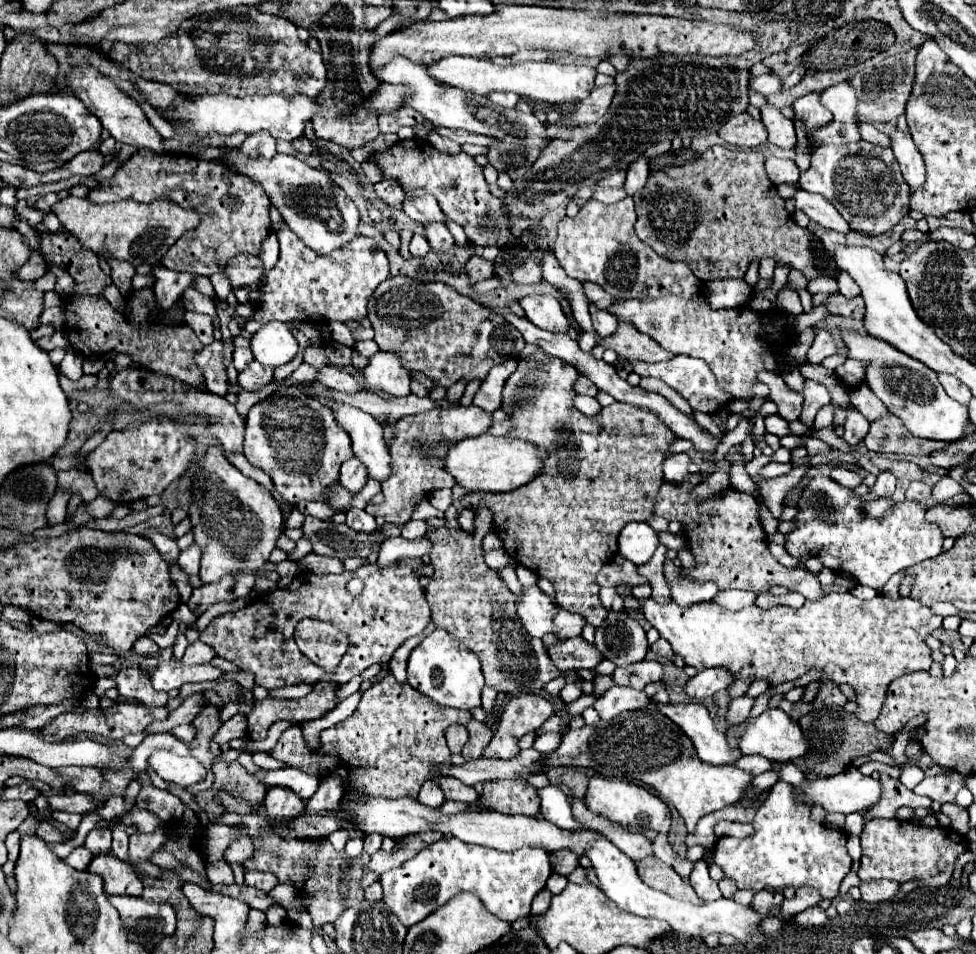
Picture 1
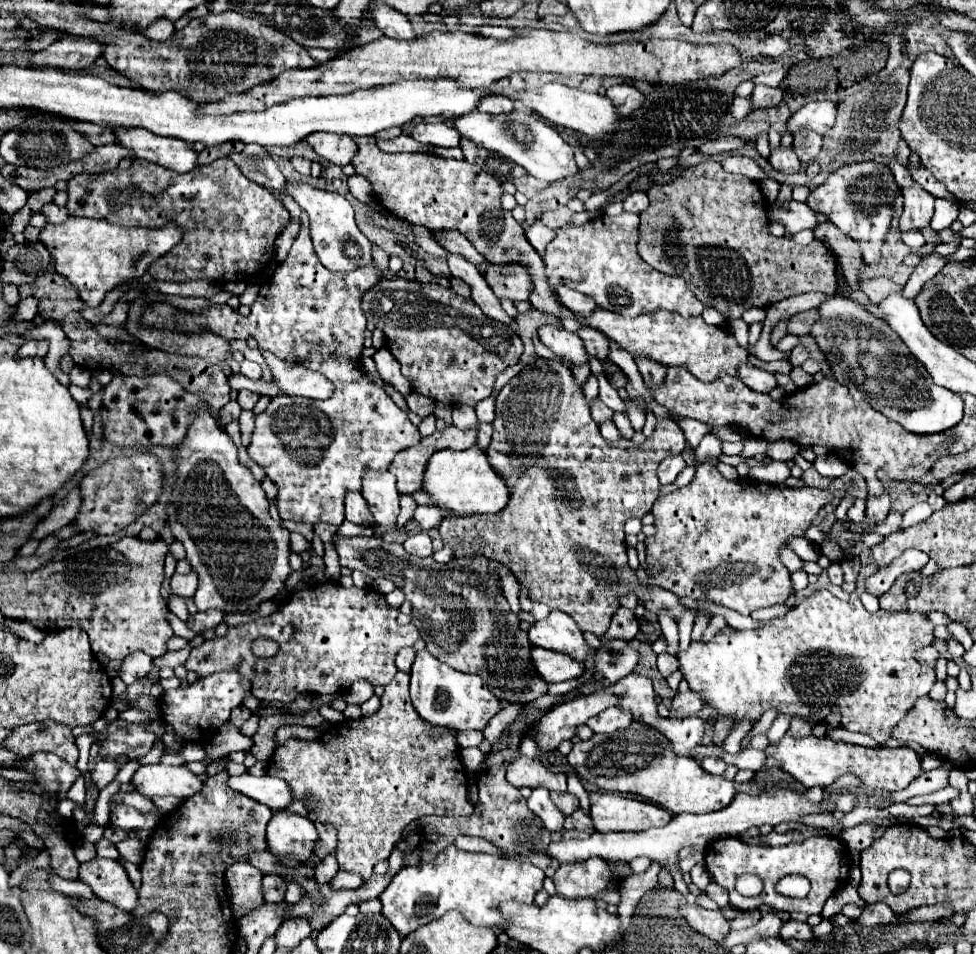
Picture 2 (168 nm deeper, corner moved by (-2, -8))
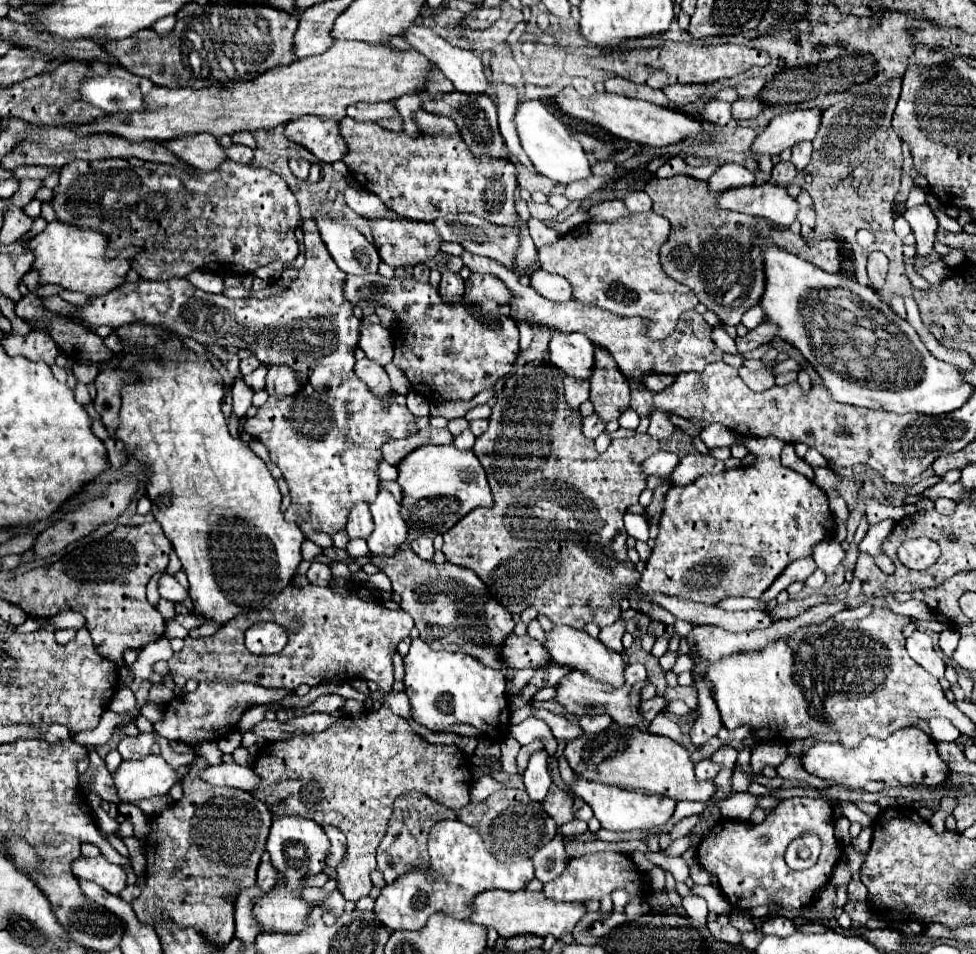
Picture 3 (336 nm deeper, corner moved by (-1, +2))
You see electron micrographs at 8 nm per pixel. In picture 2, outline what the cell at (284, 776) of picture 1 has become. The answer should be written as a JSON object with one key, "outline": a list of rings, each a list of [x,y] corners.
{"outline":[[[239,775],[239,777],[229,777],[229,787],[267,805],[273,811],[285,809],[291,805],[291,787],[283,783],[279,777],[255,777],[255,775]]]}

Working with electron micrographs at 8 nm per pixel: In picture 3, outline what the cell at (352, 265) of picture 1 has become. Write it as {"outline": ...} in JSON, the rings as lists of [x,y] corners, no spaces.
{"outline":[[[316,221],[302,223],[304,233],[304,249],[306,249],[306,263],[300,269],[300,275],[288,289],[284,289],[276,297],[268,299],[228,299],[226,295],[206,293],[194,287],[188,279],[172,277],[170,281],[136,281],[136,283],[122,283],[114,291],[102,297],[90,297],[88,303],[76,305],[76,315],[72,317],[82,327],[100,327],[108,325],[116,329],[118,325],[144,321],[148,325],[164,325],[172,333],[180,337],[192,337],[194,341],[202,343],[204,347],[218,345],[218,347],[238,347],[248,349],[252,355],[264,361],[280,361],[280,365],[288,365],[294,369],[302,381],[300,389],[292,397],[284,399],[268,399],[264,407],[258,409],[256,417],[248,419],[244,431],[254,435],[262,441],[272,461],[282,469],[282,475],[290,487],[292,503],[284,513],[286,521],[296,523],[304,533],[320,531],[334,535],[346,527],[350,509],[356,503],[372,503],[378,495],[378,475],[376,465],[382,459],[382,443],[390,439],[406,439],[414,435],[416,417],[408,411],[408,407],[400,407],[394,399],[386,405],[378,397],[374,397],[368,387],[356,377],[354,373],[354,349],[358,345],[358,319],[352,313],[352,303],[346,301],[342,291],[342,273],[326,247],[322,245]]]}

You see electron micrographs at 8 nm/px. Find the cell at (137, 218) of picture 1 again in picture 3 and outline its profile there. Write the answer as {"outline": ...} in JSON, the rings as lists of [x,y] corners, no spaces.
{"outline":[[[60,221],[48,223],[42,233],[38,233],[34,239],[26,243],[26,249],[34,255],[32,269],[40,273],[42,283],[60,285],[68,291],[78,291],[88,297],[106,295],[118,285],[122,285],[130,269],[130,257],[140,251],[138,247],[130,247],[120,251],[116,259],[106,259],[106,247],[108,237],[104,233],[96,233],[92,229],[78,229],[74,225],[64,225]]]}

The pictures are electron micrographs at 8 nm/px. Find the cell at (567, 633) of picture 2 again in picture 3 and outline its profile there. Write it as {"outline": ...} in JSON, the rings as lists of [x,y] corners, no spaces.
{"outline":[[[554,625],[554,629],[550,633],[546,633],[546,647],[552,655],[552,661],[562,667],[570,667],[580,673],[586,673],[588,677],[594,677],[596,681],[602,681],[616,689],[624,685],[626,663],[622,661],[622,655],[612,649],[606,649],[598,639],[592,639],[584,631],[576,631],[572,627],[564,627],[564,625]]]}

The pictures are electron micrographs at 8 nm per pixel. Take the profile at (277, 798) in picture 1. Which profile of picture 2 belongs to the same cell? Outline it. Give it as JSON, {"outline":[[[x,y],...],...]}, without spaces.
{"outline":[[[287,809],[275,811],[267,825],[267,843],[275,855],[293,855],[297,861],[307,861],[317,839],[313,821]]]}

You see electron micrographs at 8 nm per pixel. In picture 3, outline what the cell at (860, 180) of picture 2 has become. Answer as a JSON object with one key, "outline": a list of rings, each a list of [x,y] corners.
{"outline":[[[870,253],[868,257],[868,277],[870,277],[870,287],[874,291],[882,291],[884,279],[888,271],[888,259],[884,253]]]}

